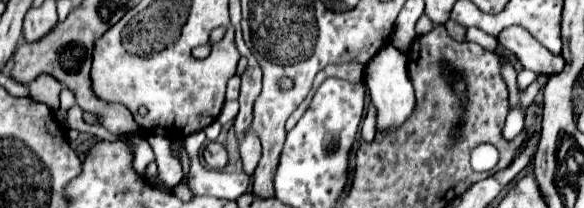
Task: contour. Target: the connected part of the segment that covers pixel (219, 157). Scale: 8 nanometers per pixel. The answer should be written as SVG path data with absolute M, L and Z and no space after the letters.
M209 142L205 146L203 158L213 170L223 170L227 166L227 150L225 150L225 146L221 142Z

